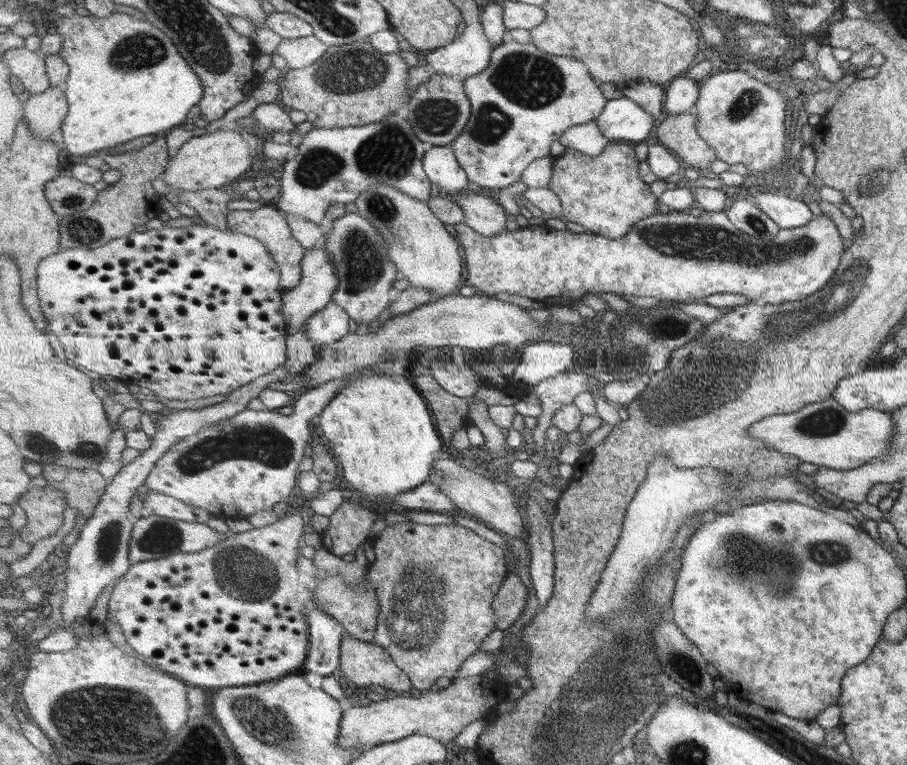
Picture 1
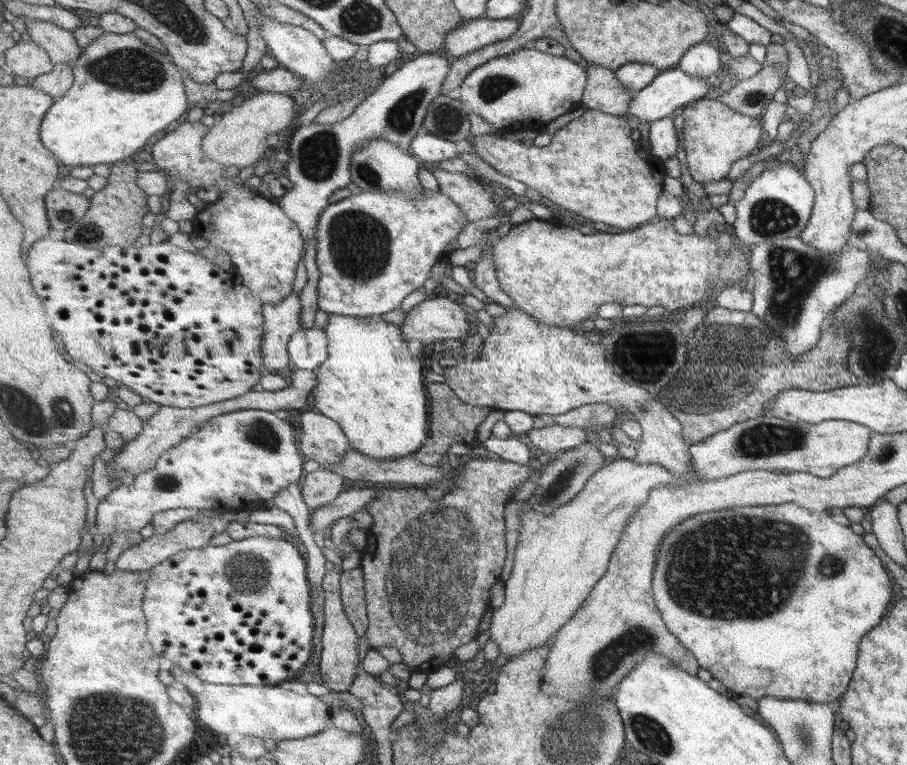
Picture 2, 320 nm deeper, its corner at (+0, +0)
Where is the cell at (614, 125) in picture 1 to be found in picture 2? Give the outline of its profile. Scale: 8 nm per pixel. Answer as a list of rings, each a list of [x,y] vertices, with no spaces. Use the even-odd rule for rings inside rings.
[[[675,66],[659,73],[647,88],[637,92],[629,115],[651,125],[655,120],[671,117],[677,108],[703,99],[707,90],[707,77],[691,76]]]

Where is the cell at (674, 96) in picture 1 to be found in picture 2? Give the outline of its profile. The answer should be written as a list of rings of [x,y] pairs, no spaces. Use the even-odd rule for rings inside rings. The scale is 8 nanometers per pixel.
[[[704,40],[694,44],[677,67],[691,76],[709,78],[719,68],[719,51],[713,43]]]

